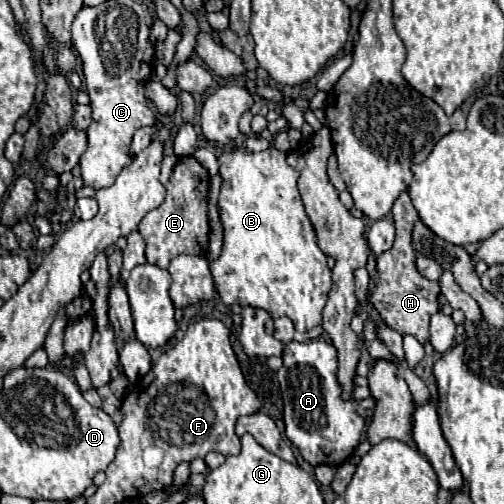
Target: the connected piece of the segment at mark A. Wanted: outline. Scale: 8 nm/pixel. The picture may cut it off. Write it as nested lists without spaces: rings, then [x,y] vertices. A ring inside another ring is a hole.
[[[324,339],[306,343],[290,341],[284,347],[284,365],[278,369],[278,381],[284,399],[286,437],[310,465],[340,467],[358,447],[364,419],[356,413],[356,401],[342,401],[342,387],[336,381],[336,347]]]

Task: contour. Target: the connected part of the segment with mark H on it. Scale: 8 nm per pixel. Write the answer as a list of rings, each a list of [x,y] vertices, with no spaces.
[[[402,191],[402,195],[396,199],[392,207],[392,219],[396,227],[396,241],[392,249],[382,253],[378,257],[378,285],[374,287],[374,293],[370,295],[372,305],[380,313],[380,317],[396,329],[400,335],[414,335],[420,343],[428,341],[428,323],[430,317],[440,309],[438,297],[440,297],[440,285],[436,281],[424,279],[416,265],[414,265],[414,249],[412,249],[412,227],[418,221],[418,213],[408,197],[408,191]]]

